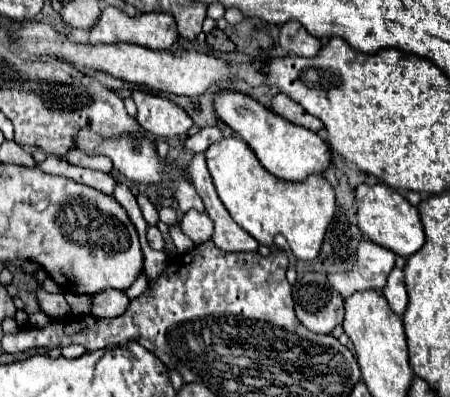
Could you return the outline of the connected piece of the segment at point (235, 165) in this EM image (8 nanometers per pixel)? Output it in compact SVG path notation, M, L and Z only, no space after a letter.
M236 136L222 138L218 144L212 144L206 150L206 162L222 204L236 224L240 224L250 236L264 246L272 246L274 236L282 234L296 260L310 262L318 256L324 234L336 212L334 190L324 176L310 176L310 180L304 180L302 184L278 180L262 168L254 150Z

